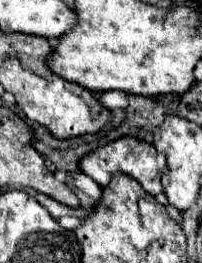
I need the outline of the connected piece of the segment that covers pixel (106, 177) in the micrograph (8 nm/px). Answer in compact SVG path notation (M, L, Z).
M120 137L100 149L96 149L94 153L86 155L82 161L80 161L80 171L86 173L88 177L92 177L98 185L106 187L110 185L112 177L116 173L124 173L124 175L130 175L134 177L150 195L158 195L158 193L164 193L164 187L162 187L162 175L164 175L164 167L166 167L166 159L162 153L158 153L154 149L152 143L146 143L146 141L138 141L134 137Z

